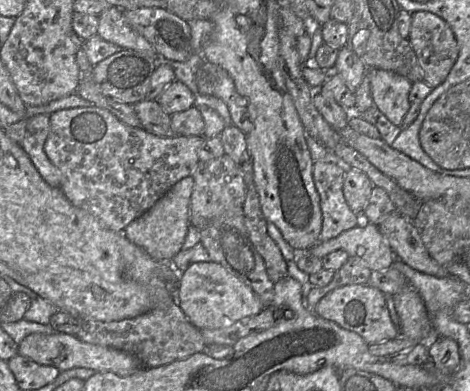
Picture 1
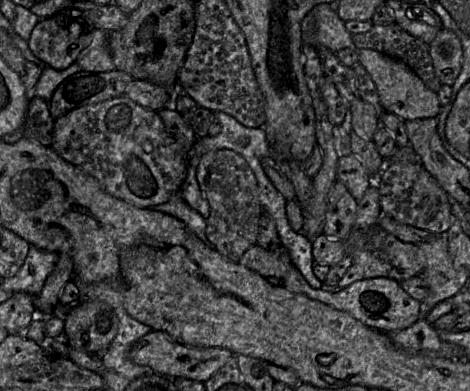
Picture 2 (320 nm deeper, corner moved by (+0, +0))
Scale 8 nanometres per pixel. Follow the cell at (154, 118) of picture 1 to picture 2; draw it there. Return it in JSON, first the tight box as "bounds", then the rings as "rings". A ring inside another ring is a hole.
{"bounds":[196,149,262,262],"rings":[[[229,149],[209,151],[199,157],[196,168],[196,179],[203,196],[210,206],[206,219],[206,236],[214,249],[232,262],[239,262],[243,254],[257,244],[259,235],[259,218],[262,207],[258,200],[258,184],[247,161],[237,152]]]}

